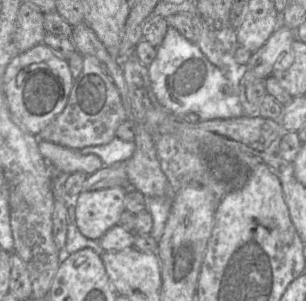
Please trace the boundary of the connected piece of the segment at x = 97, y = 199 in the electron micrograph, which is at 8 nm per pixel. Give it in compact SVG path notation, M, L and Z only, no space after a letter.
M119 186L94 191L83 190L73 201L75 225L81 234L99 241L110 228L118 225L125 210L126 191L126 188Z

